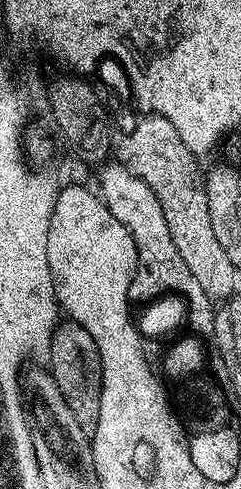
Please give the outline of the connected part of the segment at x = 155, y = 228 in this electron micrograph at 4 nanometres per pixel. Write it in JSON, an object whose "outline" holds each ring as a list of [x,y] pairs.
{"outline":[[[118,162],[104,163],[98,172],[98,195],[113,214],[113,218],[117,218],[117,222],[127,227],[137,250],[137,266],[129,282],[128,301],[132,305],[143,306],[161,296],[177,295],[186,304],[186,327],[195,328],[191,330],[196,337],[210,337],[215,330],[216,305],[205,294],[205,290],[201,290],[197,278],[189,274],[189,266],[185,266],[177,246],[173,246],[173,238],[169,238],[169,226],[165,226],[161,202],[157,202],[157,196],[153,194],[151,187]]]}

